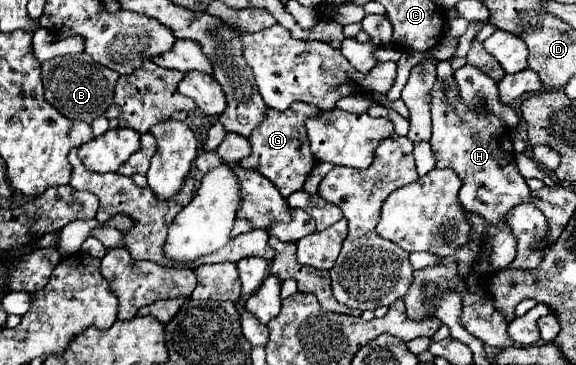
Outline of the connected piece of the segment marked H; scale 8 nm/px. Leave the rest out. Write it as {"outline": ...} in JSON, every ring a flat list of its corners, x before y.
{"outline":[[437,77,433,91,431,91,431,115,433,115,433,137,431,137,431,149,437,159,437,167,451,167,463,181,463,187,459,191,461,205,469,211,485,219,487,223,487,235,489,235,489,263,495,273,501,269,507,269,509,263,517,255,517,241,513,239,513,233,509,231,505,219,507,213,521,205,529,203,531,189,527,187,525,179,519,175,517,163,515,163,515,151,511,141,511,131,491,115,485,107,467,107,461,99,453,107,447,99,447,85,441,77]]}

